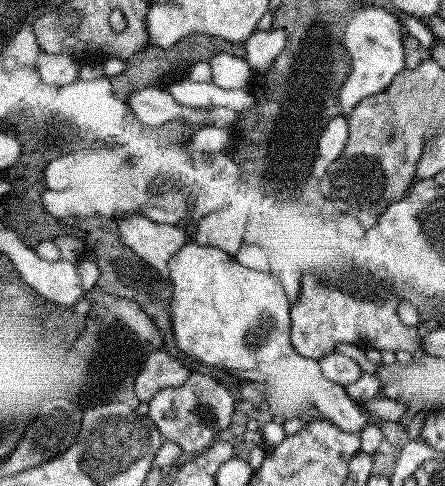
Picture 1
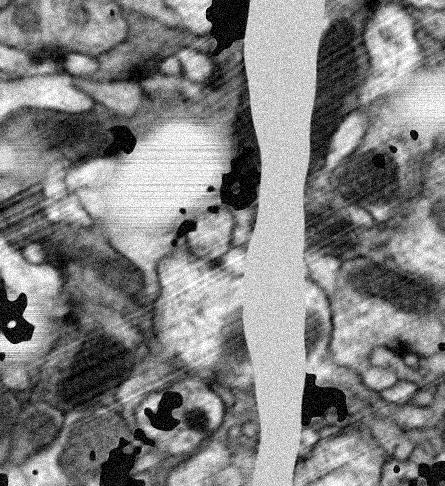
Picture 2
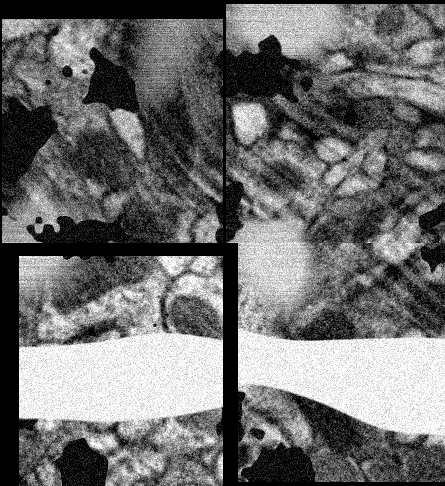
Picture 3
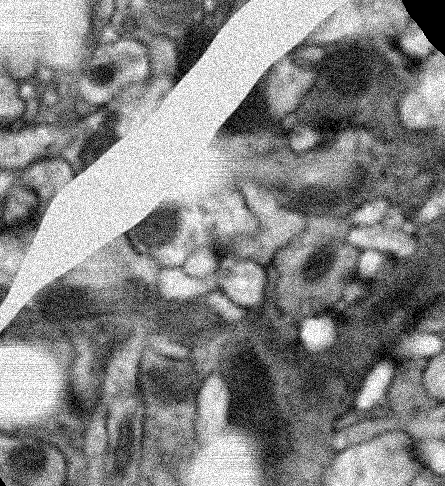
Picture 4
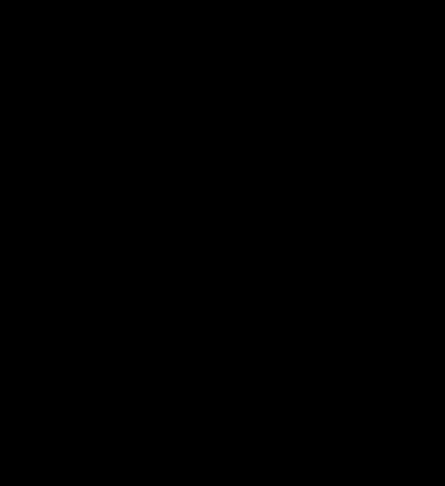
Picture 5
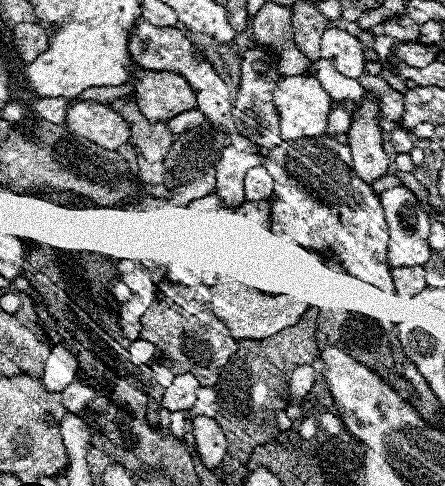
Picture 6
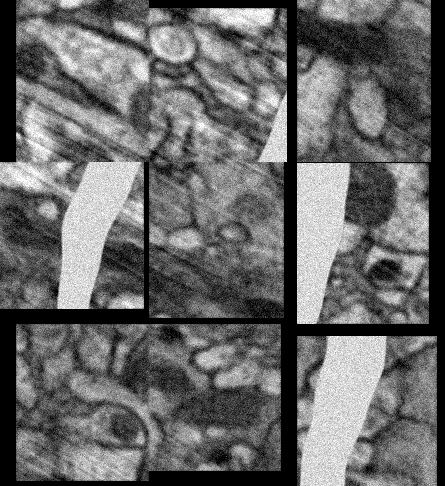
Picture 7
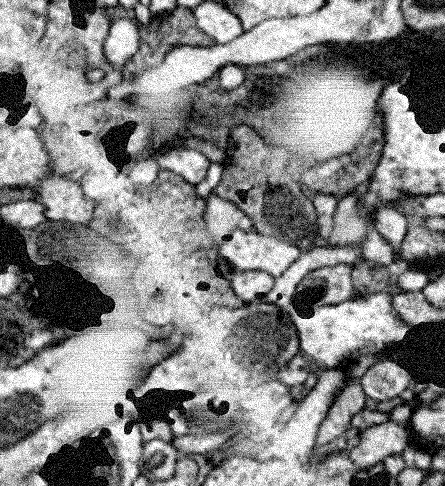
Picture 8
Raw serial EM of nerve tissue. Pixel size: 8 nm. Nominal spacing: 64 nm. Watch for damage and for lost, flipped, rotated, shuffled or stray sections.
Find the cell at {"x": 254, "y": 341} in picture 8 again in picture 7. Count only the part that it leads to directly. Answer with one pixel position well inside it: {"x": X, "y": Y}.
{"x": 379, "y": 183}

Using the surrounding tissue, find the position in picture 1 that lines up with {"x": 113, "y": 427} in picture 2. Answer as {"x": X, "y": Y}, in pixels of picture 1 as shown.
{"x": 130, "y": 424}

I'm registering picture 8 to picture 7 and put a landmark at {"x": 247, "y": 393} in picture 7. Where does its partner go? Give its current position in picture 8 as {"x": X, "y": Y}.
{"x": 56, "y": 225}

